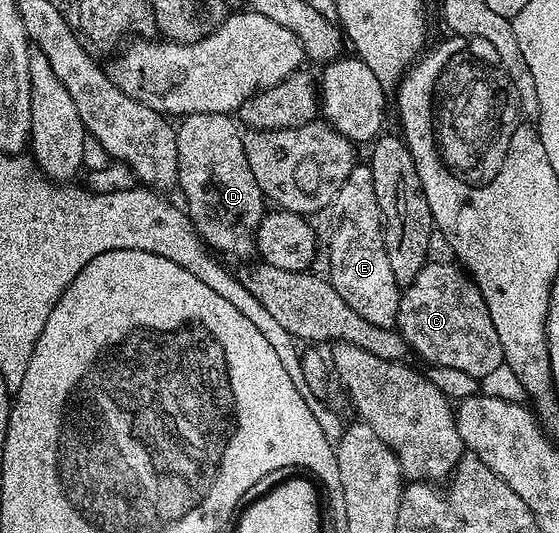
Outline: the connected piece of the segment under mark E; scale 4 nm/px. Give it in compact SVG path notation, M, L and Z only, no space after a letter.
M368 163L354 164L351 174L347 174L347 182L343 182L343 186L339 186L337 197L331 205L332 212L333 233L329 236L329 272L327 271L329 283L335 286L339 298L343 298L343 302L347 302L347 306L351 306L351 310L355 310L355 314L359 314L367 322L373 322L375 326L394 327L397 323L403 290L395 282L395 273L391 271L391 262L387 262L381 211L379 202L375 198L375 178Z

